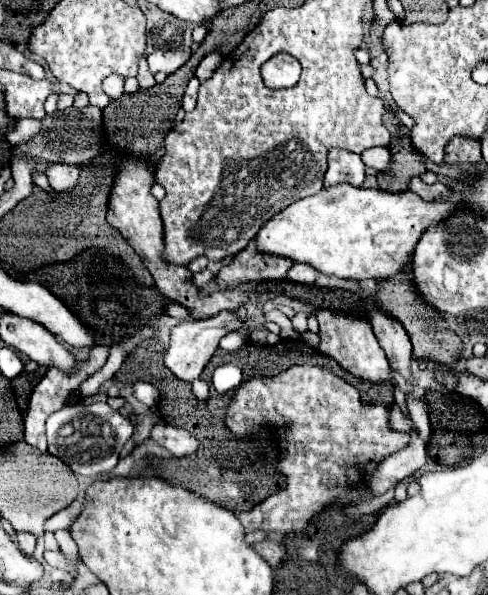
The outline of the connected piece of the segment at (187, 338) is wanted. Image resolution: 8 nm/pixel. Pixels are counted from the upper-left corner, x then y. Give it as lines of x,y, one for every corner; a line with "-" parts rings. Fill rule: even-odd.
222,311
210,319
204,321
194,321
194,323
180,323
172,327
170,331
170,349
168,355
164,357
164,363
168,369
176,369
176,377
182,381
188,381
192,384
192,391
198,400
206,400
210,397
210,387
208,383
200,379
202,369
206,367
208,359
214,355
218,341
228,335
232,329
240,327
242,321
236,317
234,311

